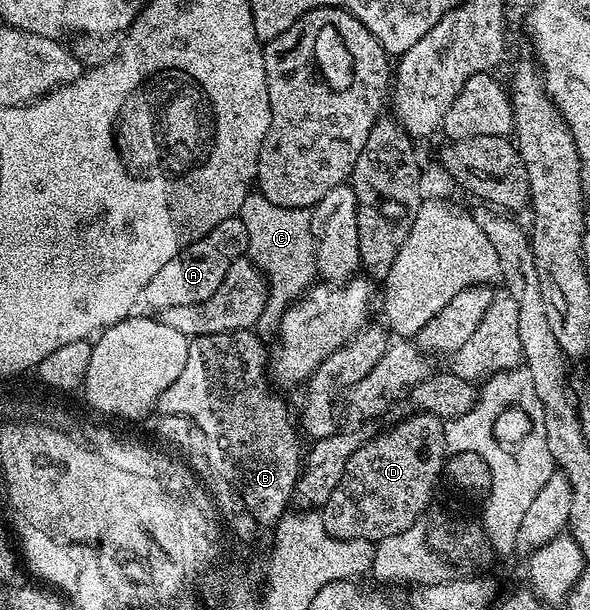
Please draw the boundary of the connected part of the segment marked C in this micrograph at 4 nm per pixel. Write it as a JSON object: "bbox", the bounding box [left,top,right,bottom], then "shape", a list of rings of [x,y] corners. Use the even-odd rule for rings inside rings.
{"bbox":[237,191,318,334],"shape":[[[252,191],[237,216],[244,223],[244,231],[248,231],[246,253],[268,282],[266,310],[260,315],[257,328],[263,334],[273,334],[282,322],[283,313],[310,288],[318,272],[310,209],[276,207],[276,203],[268,203],[262,193]]]}

